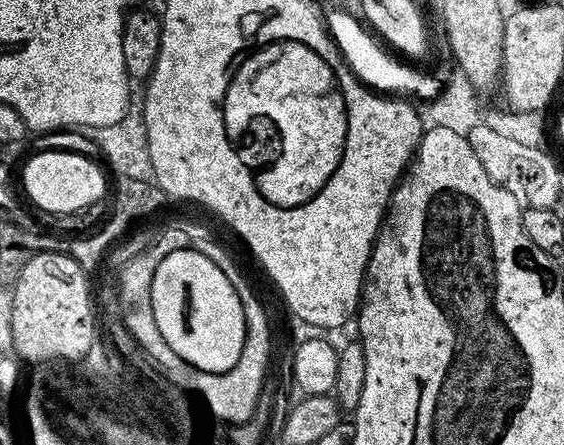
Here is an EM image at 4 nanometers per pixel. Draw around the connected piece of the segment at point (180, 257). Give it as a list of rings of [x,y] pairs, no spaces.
[[[204,251],[165,252],[151,281],[151,305],[163,341],[167,341],[167,345],[178,354],[182,364],[190,363],[193,366],[191,368],[198,372],[222,372],[231,369],[239,361],[245,341],[245,305],[235,289],[231,289],[231,281],[223,277],[219,265],[208,259]]]

